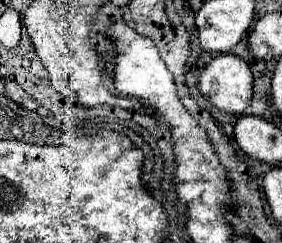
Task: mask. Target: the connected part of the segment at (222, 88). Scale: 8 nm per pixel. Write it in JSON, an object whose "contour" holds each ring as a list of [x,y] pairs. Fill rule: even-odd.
{"contour":[[[234,54],[216,56],[200,74],[198,90],[224,112],[240,114],[252,98],[252,68]]]}

